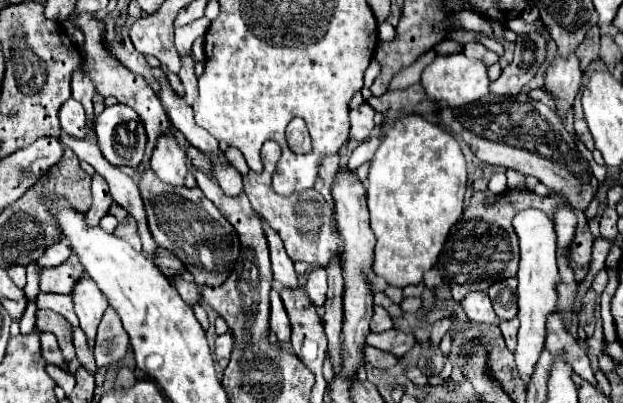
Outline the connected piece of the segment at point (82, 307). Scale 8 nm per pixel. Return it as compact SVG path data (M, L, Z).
M82 276L76 286L72 288L72 300L74 300L74 310L80 320L80 328L86 332L90 346L94 346L94 334L98 328L98 322L104 316L104 310L108 308L106 296L102 290L96 286L96 282L88 276Z

